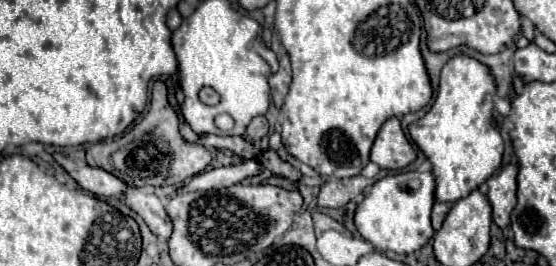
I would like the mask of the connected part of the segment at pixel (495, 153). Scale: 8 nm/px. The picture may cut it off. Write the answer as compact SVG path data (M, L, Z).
M455 56L441 70L437 98L431 110L409 124L409 134L433 164L435 200L457 202L483 184L503 158L503 138L493 122L495 80L487 66L471 56Z

